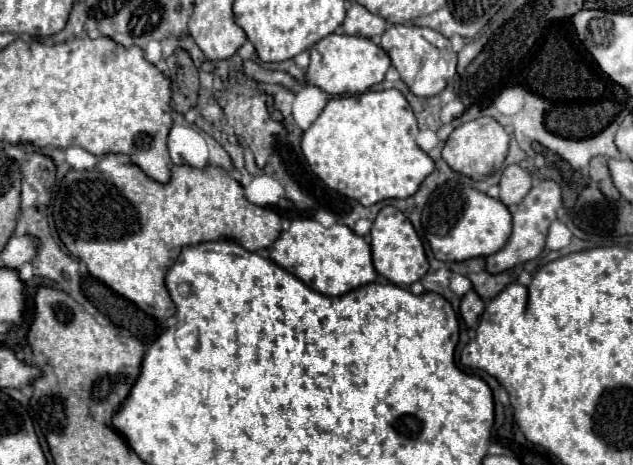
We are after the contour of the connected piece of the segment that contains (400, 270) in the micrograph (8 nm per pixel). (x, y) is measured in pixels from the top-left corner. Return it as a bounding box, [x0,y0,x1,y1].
[371,206,429,286]

